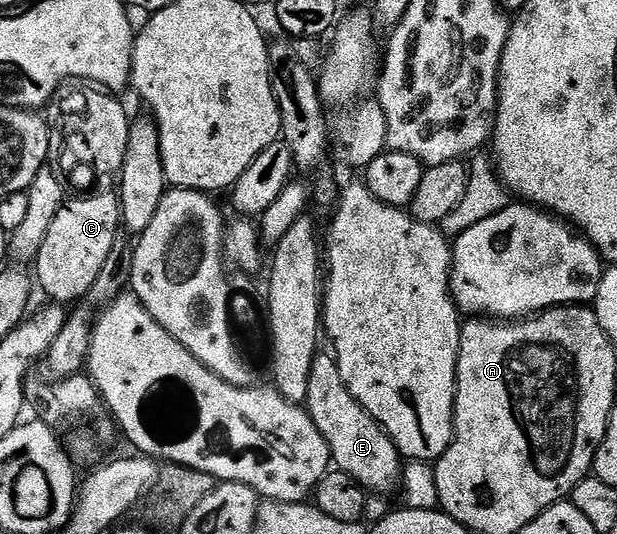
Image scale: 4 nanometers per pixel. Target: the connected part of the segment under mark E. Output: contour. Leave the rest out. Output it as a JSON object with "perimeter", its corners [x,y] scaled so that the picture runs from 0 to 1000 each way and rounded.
{"perimeter":[[[514,663],[499,708],[499,779],[509,788],[515,811],[528,826],[538,865],[575,901],[592,921],[624,931],[650,910],[652,854],[635,831],[635,820],[596,775],[596,768],[561,728],[548,699],[548,684],[536,663]]]}

